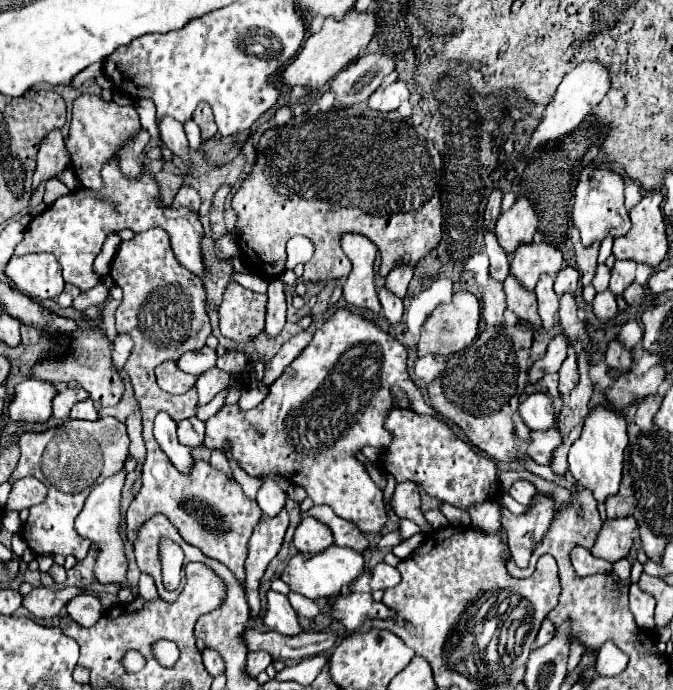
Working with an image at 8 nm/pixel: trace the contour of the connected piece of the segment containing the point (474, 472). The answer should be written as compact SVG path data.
M392 409L386 419L386 429L392 431L392 445L380 453L384 469L396 477L398 483L414 481L442 503L450 503L468 511L476 503L494 501L500 495L496 461L480 455L468 441L460 439L448 423L430 415L418 415L408 409Z

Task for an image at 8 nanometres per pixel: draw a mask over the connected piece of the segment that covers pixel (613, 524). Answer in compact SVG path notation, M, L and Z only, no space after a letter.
M632 517L604 521L602 531L598 533L596 545L592 547L592 555L608 563L616 563L628 557L634 543L632 539L634 529L636 529L636 521Z

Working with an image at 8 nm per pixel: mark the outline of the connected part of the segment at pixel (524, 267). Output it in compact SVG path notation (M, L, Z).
M530 243L530 245L520 245L510 261L510 273L524 285L524 289L534 291L540 275L556 275L562 267L562 253L546 243Z

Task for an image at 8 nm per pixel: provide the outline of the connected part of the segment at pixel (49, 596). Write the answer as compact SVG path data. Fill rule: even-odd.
M38 587L38 589L32 589L24 597L24 607L38 619L52 619L52 617L60 615L60 611L66 607L66 603L72 597L76 597L78 593L80 593L78 587L66 587L60 591Z

